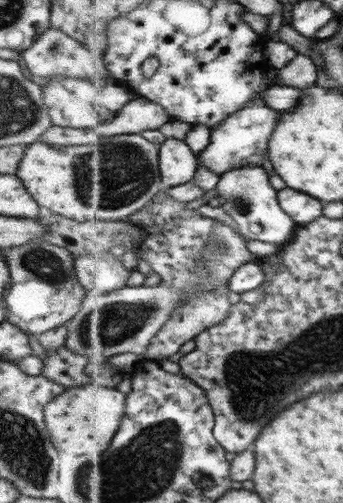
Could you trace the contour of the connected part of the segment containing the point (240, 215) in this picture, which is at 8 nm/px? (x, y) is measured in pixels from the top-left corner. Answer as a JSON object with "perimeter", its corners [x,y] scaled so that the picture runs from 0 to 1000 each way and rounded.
{"perimeter":[[[738,328],[665,342],[650,348],[636,376],[636,390],[653,398],[647,414],[694,445],[703,463],[729,477],[764,477],[825,493],[863,473],[875,445],[822,416],[816,380],[793,370],[776,334]]]}

